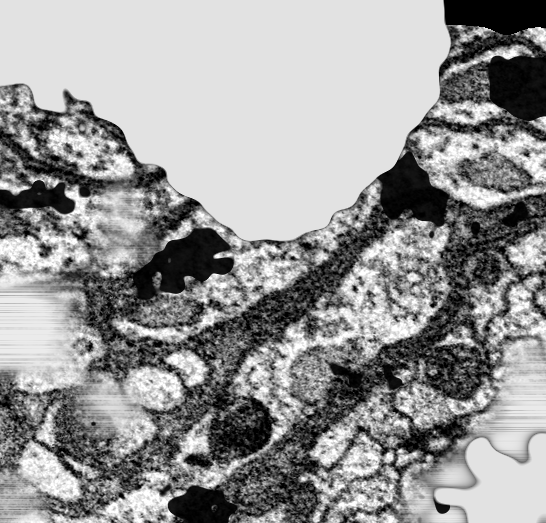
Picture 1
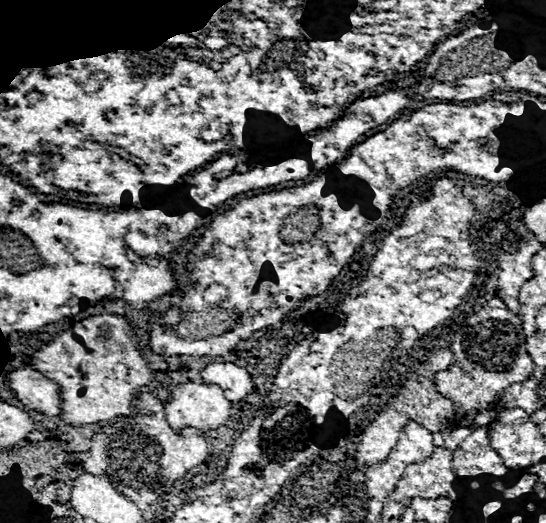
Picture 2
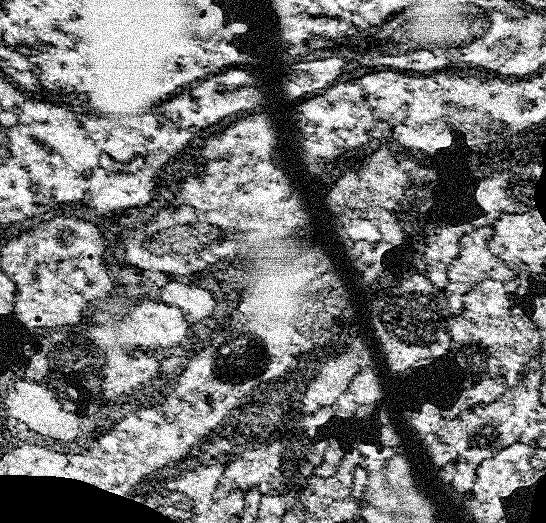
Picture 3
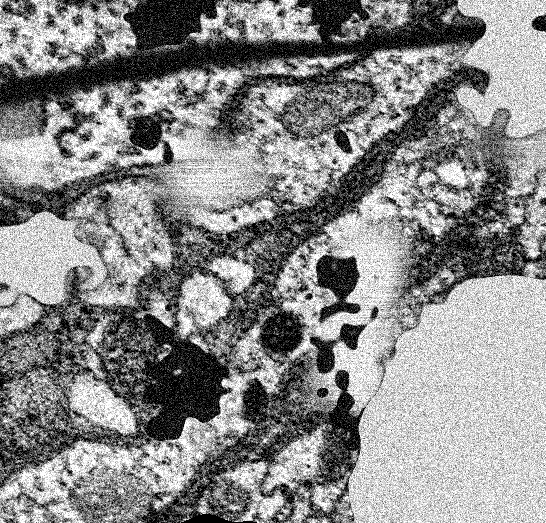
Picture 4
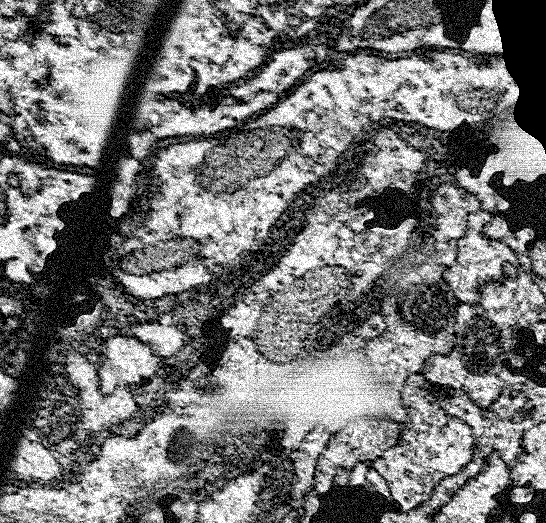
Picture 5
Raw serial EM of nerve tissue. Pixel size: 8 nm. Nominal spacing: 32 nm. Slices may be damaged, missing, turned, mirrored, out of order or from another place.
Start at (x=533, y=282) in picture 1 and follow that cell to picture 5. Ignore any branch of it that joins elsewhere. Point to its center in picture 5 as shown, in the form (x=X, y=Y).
(x=479, y=259)

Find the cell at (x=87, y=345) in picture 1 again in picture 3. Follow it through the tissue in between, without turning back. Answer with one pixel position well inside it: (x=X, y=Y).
(x=59, y=267)

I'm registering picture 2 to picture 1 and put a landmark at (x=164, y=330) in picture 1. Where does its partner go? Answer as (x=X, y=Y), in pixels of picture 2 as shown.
(x=197, y=345)

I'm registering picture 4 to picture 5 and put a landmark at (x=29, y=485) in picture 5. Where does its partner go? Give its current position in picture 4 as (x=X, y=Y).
(x=111, y=442)

